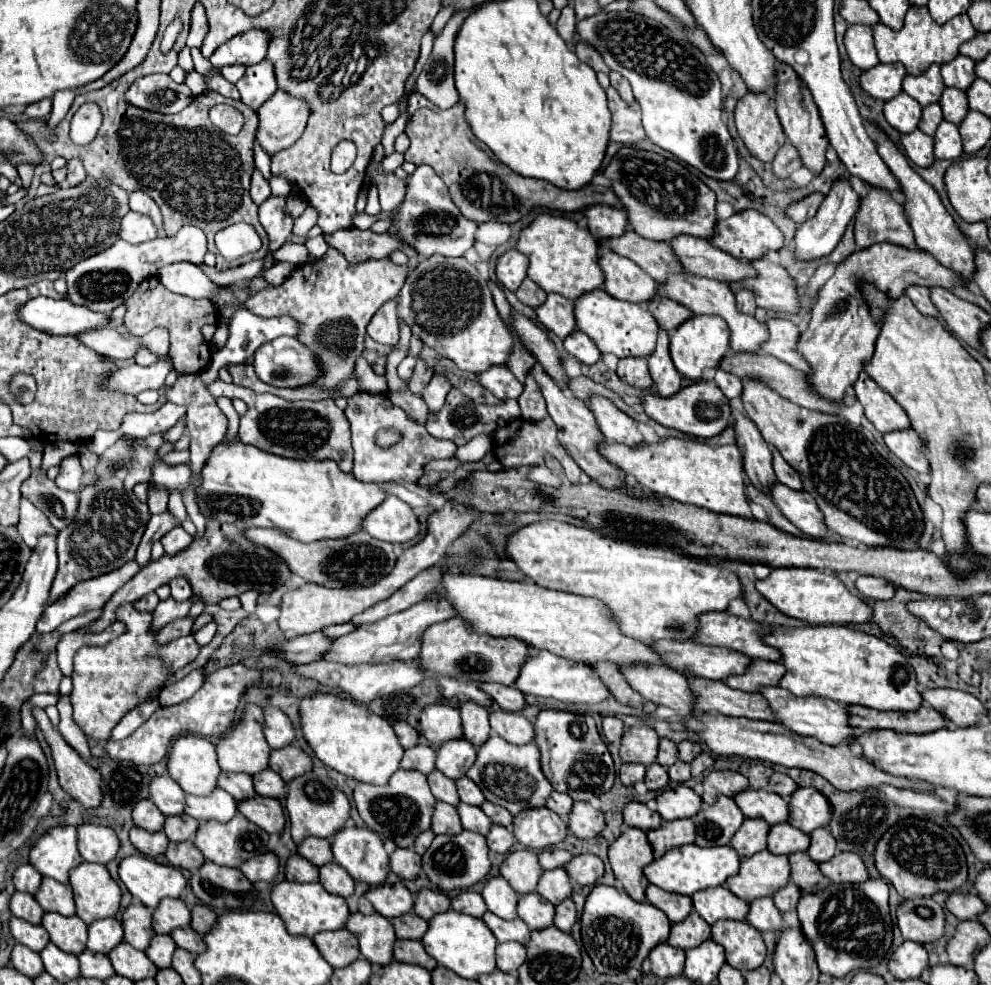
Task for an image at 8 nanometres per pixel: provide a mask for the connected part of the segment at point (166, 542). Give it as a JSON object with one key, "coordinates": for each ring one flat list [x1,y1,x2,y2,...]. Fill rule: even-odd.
{"coordinates":[[181,526,173,528,171,532,167,532,161,538,161,544,163,544,163,548,165,548,167,554,177,554,177,552,185,550,191,542,193,542,193,536,189,536]]}

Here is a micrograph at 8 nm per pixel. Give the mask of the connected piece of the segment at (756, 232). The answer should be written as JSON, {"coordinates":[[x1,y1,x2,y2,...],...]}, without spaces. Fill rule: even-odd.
{"coordinates":[[745,210,727,220,719,220,717,234,709,240,723,252,743,260,759,260,767,252,777,252,783,246,781,230,761,212]]}

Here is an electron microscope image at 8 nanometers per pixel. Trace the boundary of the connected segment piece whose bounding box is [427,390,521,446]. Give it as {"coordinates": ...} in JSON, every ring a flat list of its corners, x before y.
{"coordinates":[[451,390,447,394,447,400,445,400,443,408,437,410,437,412,429,412,427,432,437,440,451,440,457,446,463,446,477,434,483,434,483,432,491,434,497,428,497,418,515,420,519,416,521,414,519,414,517,400,505,400,503,404,497,404,497,406,485,406,485,404,475,404,473,400,465,398,465,394,461,394,461,390]]}

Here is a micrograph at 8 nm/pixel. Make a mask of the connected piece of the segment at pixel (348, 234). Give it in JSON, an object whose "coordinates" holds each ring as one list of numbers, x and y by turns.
{"coordinates":[[337,230,333,234,323,234,327,246,345,254,349,262,367,262,371,258,387,258,391,252,401,248,401,242,393,238,393,234,375,234,371,230]]}

